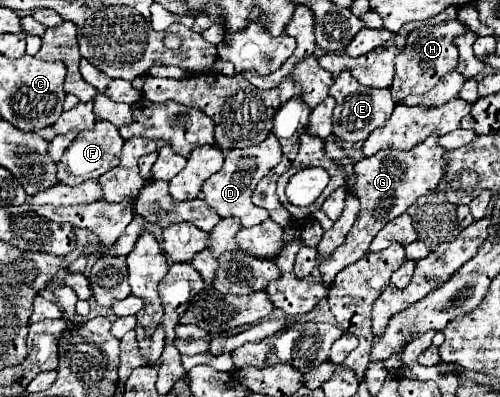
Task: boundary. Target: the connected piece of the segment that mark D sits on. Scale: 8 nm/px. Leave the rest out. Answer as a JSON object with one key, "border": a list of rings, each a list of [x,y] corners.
{"border":[[[269,135],[263,143],[255,145],[255,147],[245,147],[245,149],[231,149],[225,155],[225,163],[221,167],[221,171],[217,171],[215,175],[211,175],[201,189],[201,195],[205,199],[205,203],[215,209],[219,213],[219,217],[227,219],[227,217],[237,217],[241,221],[243,227],[253,227],[263,223],[269,213],[257,205],[251,203],[251,193],[255,189],[255,185],[259,183],[261,177],[265,177],[279,161],[281,161],[281,145],[277,141],[275,135]]]}

